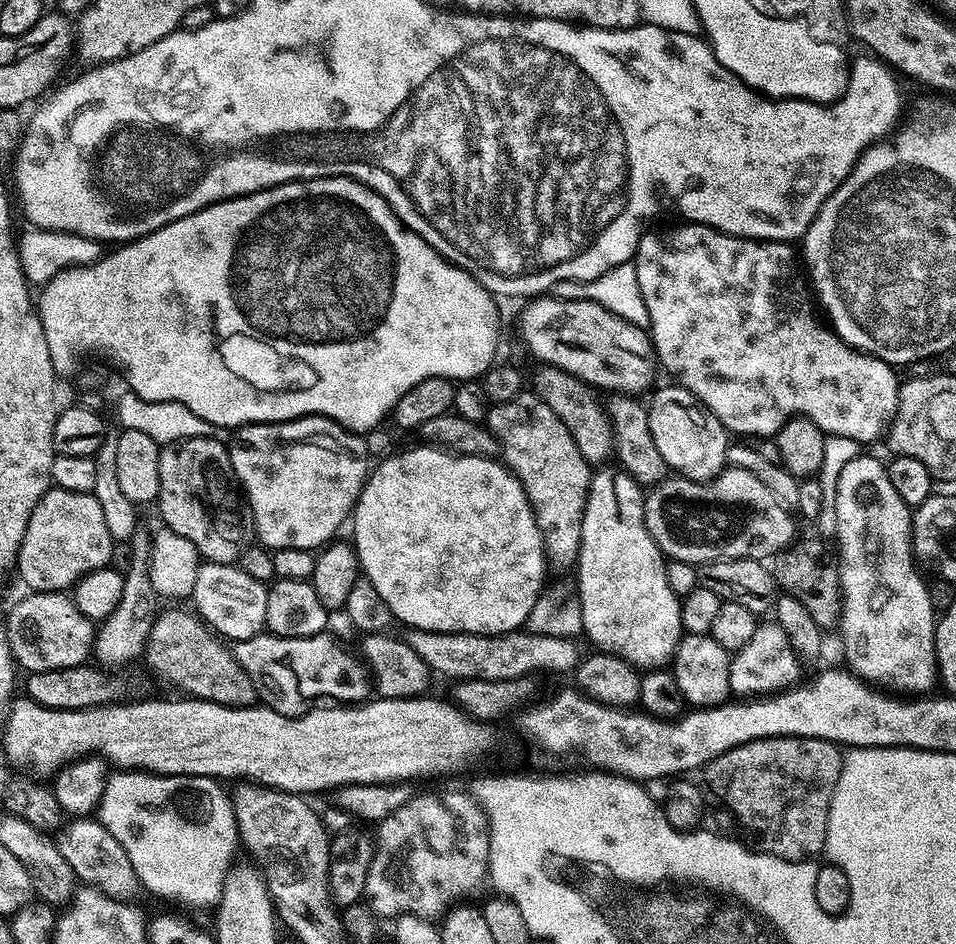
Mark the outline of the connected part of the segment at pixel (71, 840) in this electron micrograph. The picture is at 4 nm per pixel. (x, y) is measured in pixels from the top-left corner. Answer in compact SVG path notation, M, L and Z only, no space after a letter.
M76 818L64 826L59 836L56 843L77 881L116 900L128 902L136 898L134 896L140 890L136 868L132 867L128 852L122 849L122 844L106 830L104 824L94 818Z

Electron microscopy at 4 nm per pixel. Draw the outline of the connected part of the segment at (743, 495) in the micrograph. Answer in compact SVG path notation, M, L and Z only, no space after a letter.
M731 466L707 482L670 476L644 498L646 530L660 551L668 560L697 566L710 560L767 561L797 535L788 516L789 509L774 498L766 482L758 482L750 470Z

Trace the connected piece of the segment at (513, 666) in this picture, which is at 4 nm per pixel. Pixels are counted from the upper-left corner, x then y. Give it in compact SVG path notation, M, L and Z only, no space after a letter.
M407 629L404 634L407 645L433 673L453 680L500 681L531 675L540 670L548 672L573 671L578 662L575 643L572 640L554 638L553 635L534 635L527 630L503 632L502 635L474 635L465 632L436 632Z

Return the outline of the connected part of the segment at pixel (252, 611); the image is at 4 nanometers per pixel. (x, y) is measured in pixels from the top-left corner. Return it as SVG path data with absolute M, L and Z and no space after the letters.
M211 562L201 563L198 570L198 578L194 582L191 603L196 603L194 607L195 615L199 616L217 636L228 642L245 640L261 635L266 628L266 598L268 597L268 588L265 581L258 578L250 578L236 564L214 564Z

